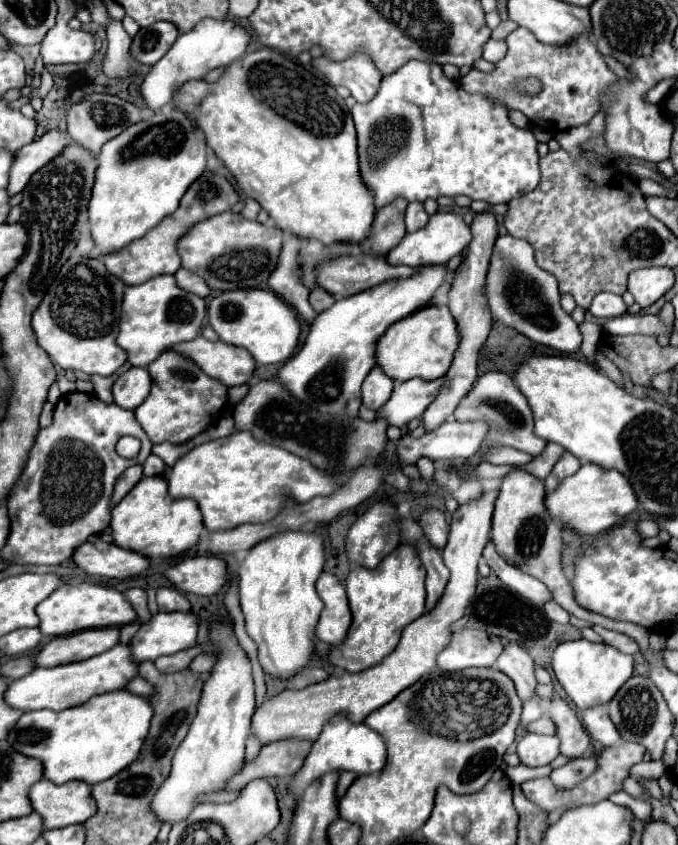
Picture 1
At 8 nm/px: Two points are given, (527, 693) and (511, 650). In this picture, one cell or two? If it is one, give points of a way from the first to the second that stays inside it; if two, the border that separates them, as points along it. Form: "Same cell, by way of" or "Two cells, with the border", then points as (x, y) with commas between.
Same cell, by way of (517, 671)

